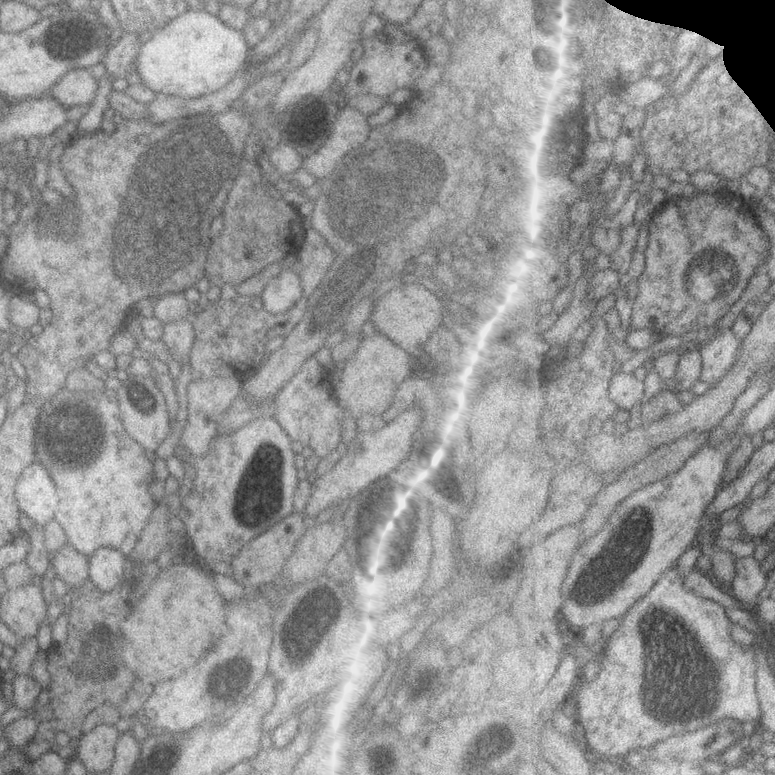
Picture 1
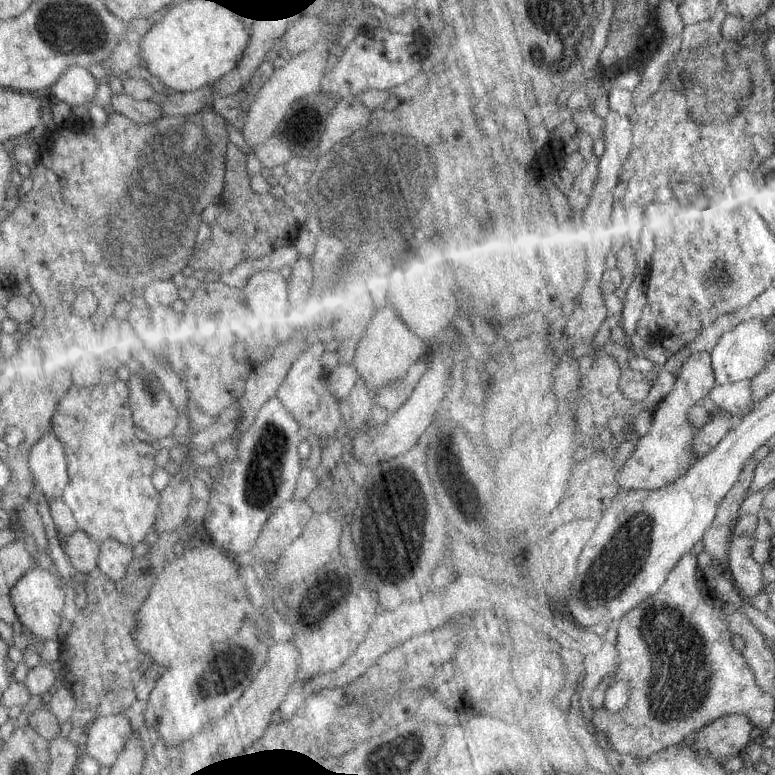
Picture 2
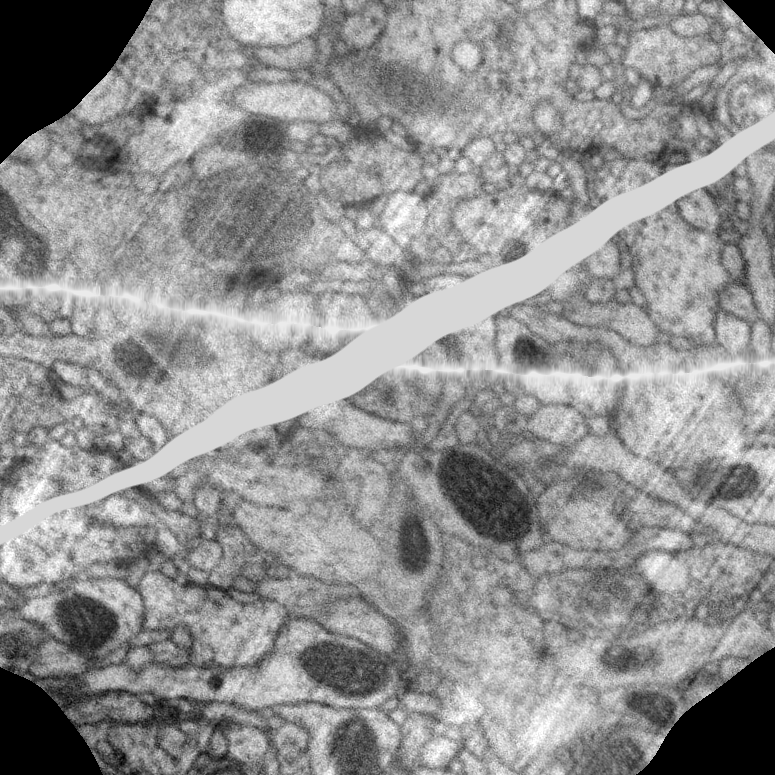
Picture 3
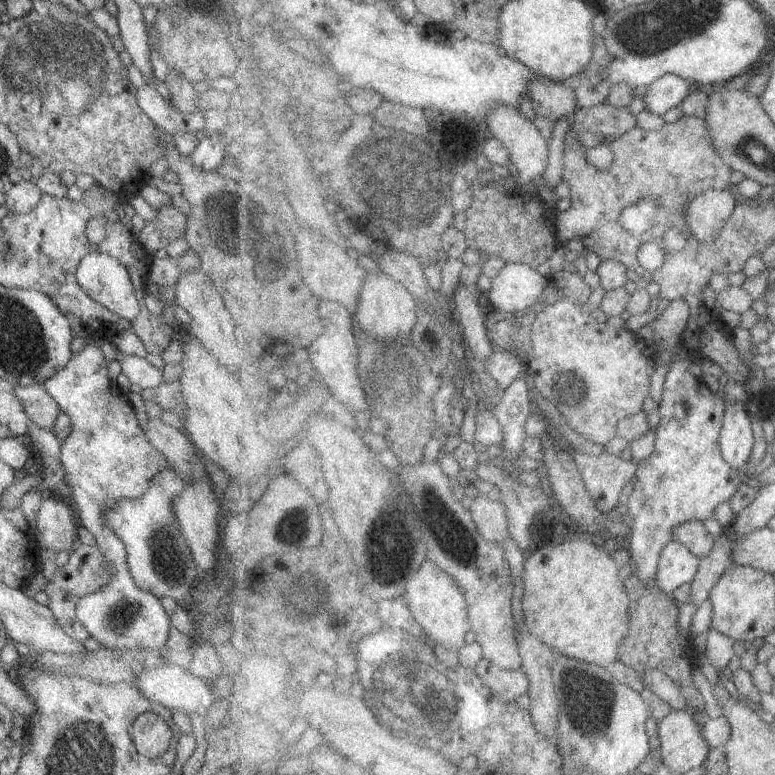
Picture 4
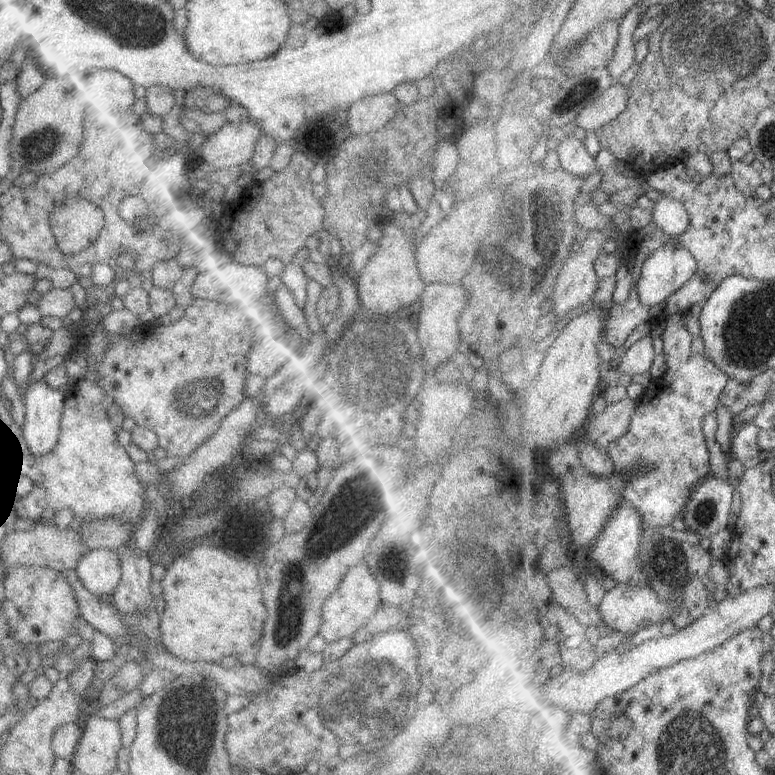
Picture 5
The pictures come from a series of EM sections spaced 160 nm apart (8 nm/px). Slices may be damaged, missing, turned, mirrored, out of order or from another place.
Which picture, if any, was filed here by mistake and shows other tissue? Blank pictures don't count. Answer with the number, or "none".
none

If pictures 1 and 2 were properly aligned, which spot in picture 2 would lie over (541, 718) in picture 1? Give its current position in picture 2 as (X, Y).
(548, 724)

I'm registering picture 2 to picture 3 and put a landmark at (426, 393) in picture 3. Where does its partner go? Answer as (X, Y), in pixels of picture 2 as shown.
(362, 405)

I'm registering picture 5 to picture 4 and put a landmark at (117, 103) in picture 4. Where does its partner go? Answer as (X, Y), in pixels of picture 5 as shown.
(652, 96)

